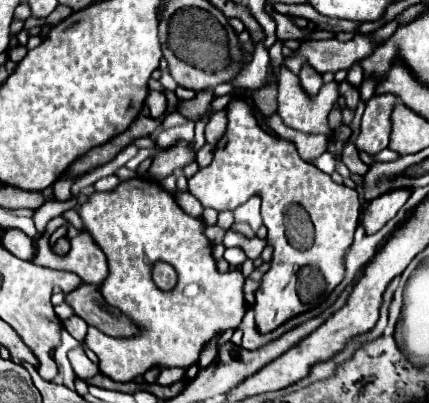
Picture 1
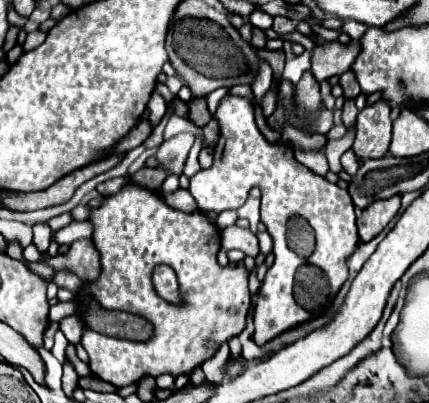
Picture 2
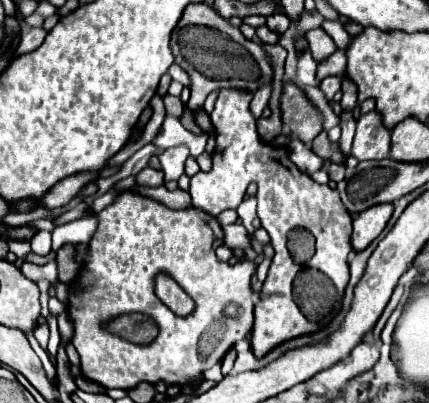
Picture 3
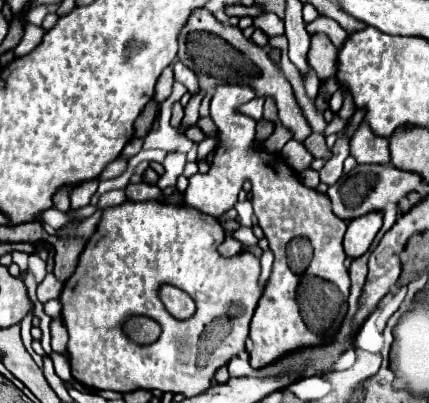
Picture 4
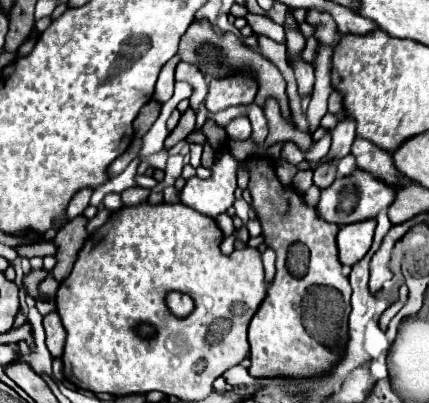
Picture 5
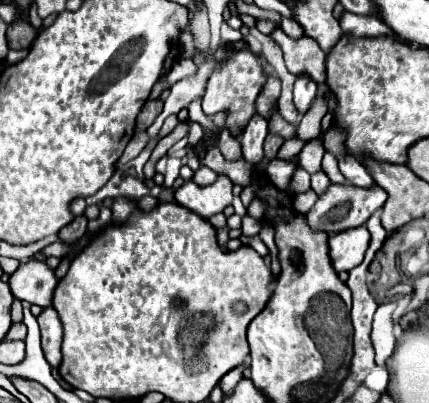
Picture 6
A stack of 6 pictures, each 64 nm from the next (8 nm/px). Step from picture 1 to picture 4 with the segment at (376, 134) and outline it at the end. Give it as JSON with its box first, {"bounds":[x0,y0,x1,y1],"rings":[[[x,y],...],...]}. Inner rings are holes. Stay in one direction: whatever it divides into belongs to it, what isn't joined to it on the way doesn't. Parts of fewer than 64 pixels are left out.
{"bounds":[350,124,388,164],"rings":[[[360,124],[350,140],[350,154],[358,164],[388,164],[388,140],[380,140],[380,136],[372,136],[366,124]]]}

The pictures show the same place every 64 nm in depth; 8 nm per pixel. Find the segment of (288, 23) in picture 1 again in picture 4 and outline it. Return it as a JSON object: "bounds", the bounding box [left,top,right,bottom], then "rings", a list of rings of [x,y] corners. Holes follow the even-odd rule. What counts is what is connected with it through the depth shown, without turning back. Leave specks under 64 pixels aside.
{"bounds":[254,12,284,38],"rings":[[[268,12],[268,14],[260,14],[260,16],[254,16],[254,28],[262,30],[266,36],[274,38],[274,36],[282,36],[284,34],[284,22],[278,20],[276,14]]]}

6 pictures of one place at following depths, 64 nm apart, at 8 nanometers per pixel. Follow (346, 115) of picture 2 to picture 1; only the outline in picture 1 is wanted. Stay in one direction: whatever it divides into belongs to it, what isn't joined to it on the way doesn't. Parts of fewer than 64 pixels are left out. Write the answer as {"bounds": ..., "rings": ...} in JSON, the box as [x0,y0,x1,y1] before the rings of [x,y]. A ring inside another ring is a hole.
{"bounds":[338,82,358,110],"rings":[[[340,82],[338,84],[338,92],[346,98],[346,106],[350,108],[350,110],[356,110],[356,106],[358,106],[358,90],[356,88],[352,88],[348,82]]]}

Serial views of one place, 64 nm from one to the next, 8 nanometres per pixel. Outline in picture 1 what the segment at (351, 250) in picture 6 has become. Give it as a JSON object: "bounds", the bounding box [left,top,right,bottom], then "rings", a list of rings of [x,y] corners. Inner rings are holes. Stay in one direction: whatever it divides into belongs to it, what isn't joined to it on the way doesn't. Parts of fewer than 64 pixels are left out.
{"bounds":[360,192,410,234],"rings":[[[388,192],[388,196],[380,196],[372,200],[372,204],[368,204],[360,216],[360,224],[364,232],[376,234],[388,220],[392,220],[398,214],[398,210],[404,206],[408,196],[410,192]]]}

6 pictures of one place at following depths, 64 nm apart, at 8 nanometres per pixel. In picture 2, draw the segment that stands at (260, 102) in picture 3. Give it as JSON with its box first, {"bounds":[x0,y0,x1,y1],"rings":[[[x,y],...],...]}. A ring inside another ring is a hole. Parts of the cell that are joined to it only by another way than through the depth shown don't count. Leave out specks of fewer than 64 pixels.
{"bounds":[252,62,274,106],"rings":[[[264,62],[264,68],[260,70],[260,76],[256,76],[256,84],[252,84],[252,92],[254,92],[254,98],[256,98],[256,104],[258,104],[258,106],[260,106],[262,98],[264,98],[264,94],[266,94],[266,92],[270,90],[270,86],[272,86],[272,76],[274,76],[274,72],[272,72],[270,64]]]}

